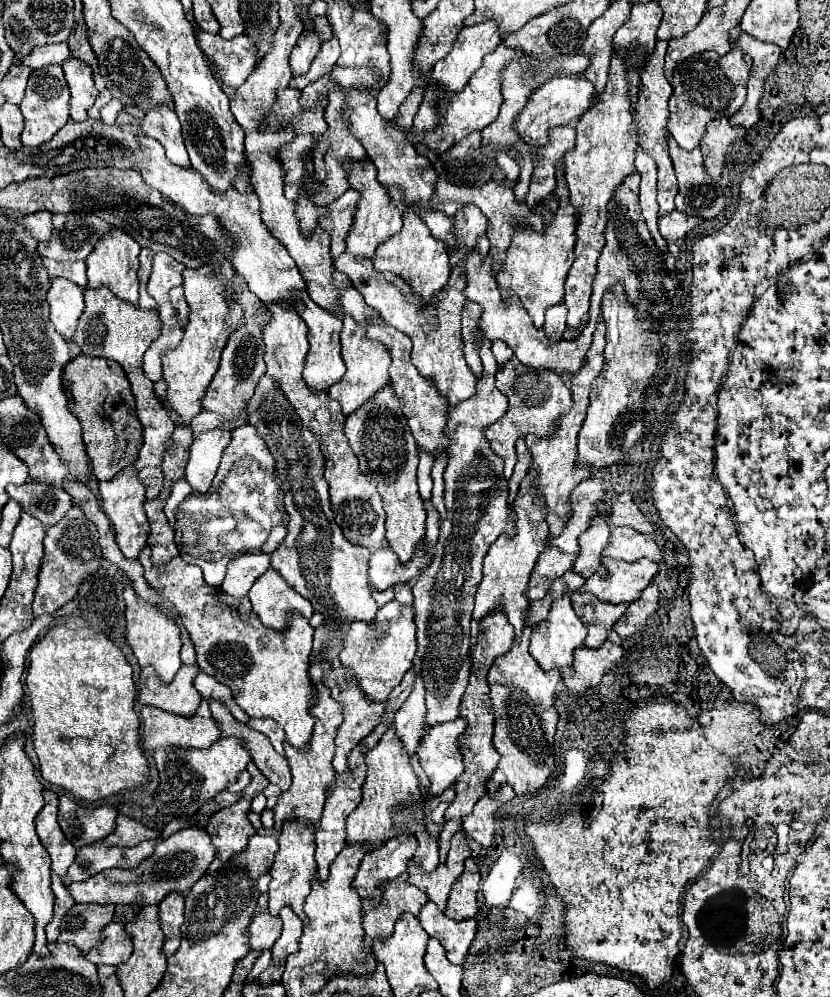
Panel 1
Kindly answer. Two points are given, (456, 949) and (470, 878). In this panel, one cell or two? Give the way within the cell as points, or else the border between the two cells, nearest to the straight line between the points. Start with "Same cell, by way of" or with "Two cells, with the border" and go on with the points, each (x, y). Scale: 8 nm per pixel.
Two cells, with the border (444, 911), (444, 913), (453, 920), (461, 921), (469, 918), (476, 919)

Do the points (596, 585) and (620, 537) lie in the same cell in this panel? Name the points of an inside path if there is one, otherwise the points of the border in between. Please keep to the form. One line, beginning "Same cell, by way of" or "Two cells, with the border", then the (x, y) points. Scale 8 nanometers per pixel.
Two cells, with the border (604, 557), (611, 557), (615, 560), (622, 560), (625, 562), (632, 563), (638, 562), (640, 559), (649, 559), (650, 561), (659, 564)

